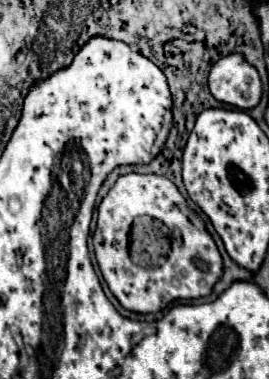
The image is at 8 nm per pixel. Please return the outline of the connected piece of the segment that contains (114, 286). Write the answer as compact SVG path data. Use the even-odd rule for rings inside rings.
M122 175L114 183L98 207L98 225L92 237L92 245L98 267L112 295L124 309L134 313L158 313L168 307L168 303L178 299L208 297L224 273L224 261L212 235L206 231L202 217L188 207L176 185L160 175ZM140 215L160 219L164 225L168 225L170 231L172 251L166 263L158 267L158 271L144 271L142 267L134 265L128 255L130 225ZM196 259L206 269L200 269Z

